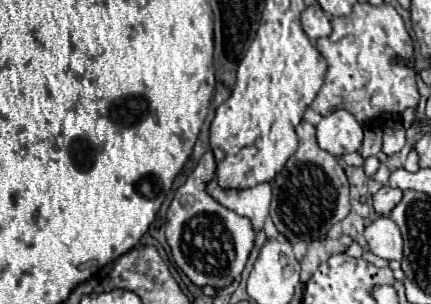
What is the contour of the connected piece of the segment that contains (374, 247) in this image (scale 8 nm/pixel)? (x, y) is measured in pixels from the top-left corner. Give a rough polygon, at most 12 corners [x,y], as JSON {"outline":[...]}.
{"outline":[[377,217],[365,239],[371,253],[401,261],[403,239],[389,217]]}

